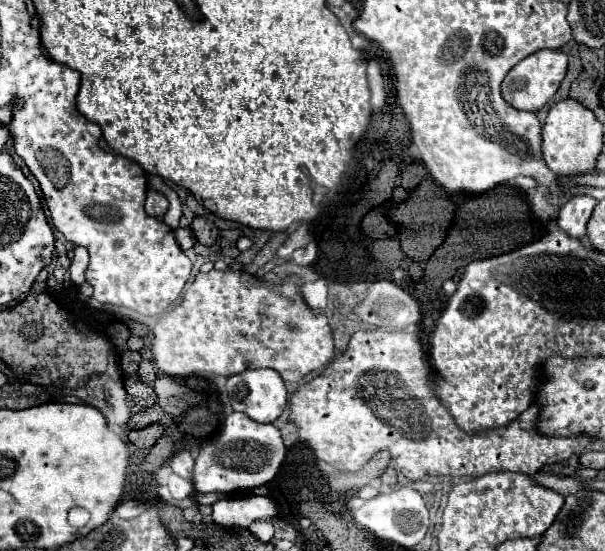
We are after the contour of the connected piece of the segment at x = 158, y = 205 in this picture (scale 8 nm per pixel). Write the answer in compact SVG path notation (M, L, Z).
M149 190L149 192L147 192L147 200L145 200L145 212L147 212L149 216L163 218L163 216L165 216L165 212L167 212L167 208L169 208L169 202L167 202L167 198L165 198L163 194L153 192L153 190Z

